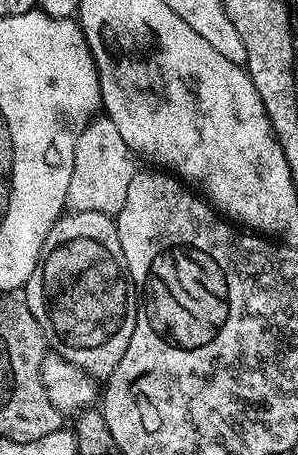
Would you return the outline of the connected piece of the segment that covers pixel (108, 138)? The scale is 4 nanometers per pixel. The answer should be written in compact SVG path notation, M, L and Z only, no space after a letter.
M105 115L95 116L80 131L76 139L76 155L72 167L72 179L68 183L66 204L73 212L100 211L116 215L128 199L128 183L132 183L136 172L135 154L130 152L128 143L120 135L116 123Z

